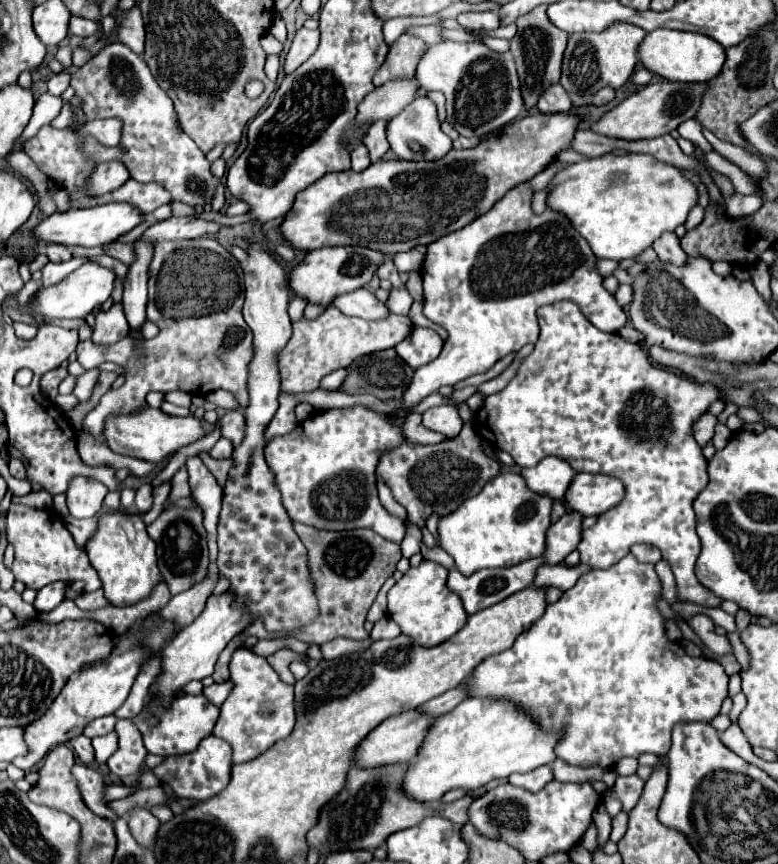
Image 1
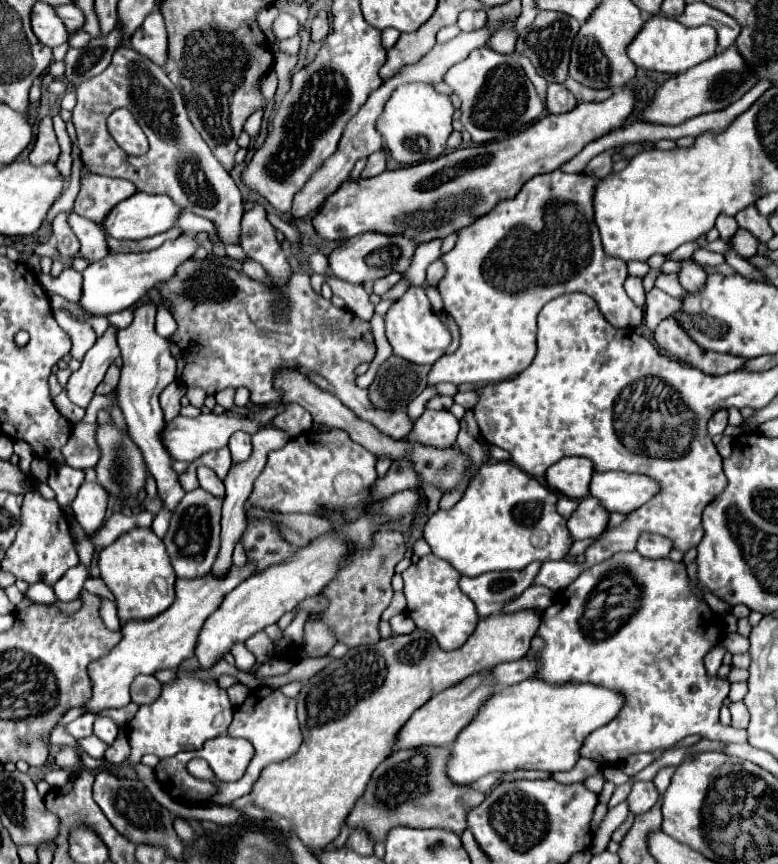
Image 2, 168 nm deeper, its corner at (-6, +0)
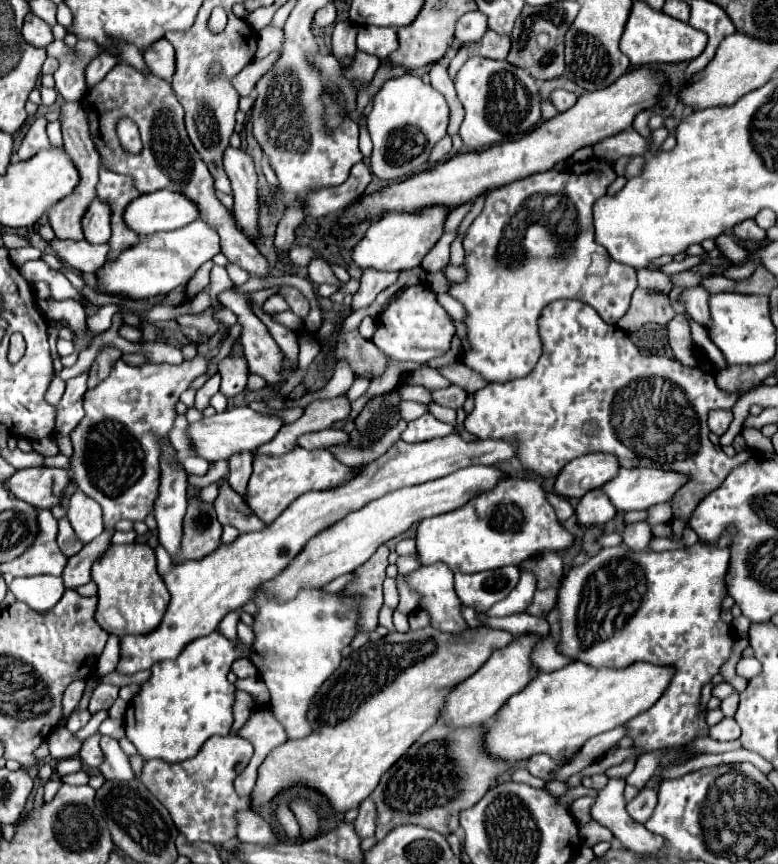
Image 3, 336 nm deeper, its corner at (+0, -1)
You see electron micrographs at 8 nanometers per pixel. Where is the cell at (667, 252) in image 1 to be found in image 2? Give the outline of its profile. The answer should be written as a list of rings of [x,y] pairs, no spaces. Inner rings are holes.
[[[688,259],[688,261],[682,261],[682,269],[680,269],[678,277],[680,277],[682,287],[688,293],[700,293],[704,289],[704,283],[706,283],[706,277],[708,275],[702,271],[700,265],[696,265],[696,263],[692,263]]]

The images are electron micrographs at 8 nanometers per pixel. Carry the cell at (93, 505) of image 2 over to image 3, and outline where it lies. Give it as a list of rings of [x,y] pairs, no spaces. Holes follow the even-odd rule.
[[[76,490],[74,496],[70,498],[68,520],[70,520],[76,536],[84,544],[98,538],[102,534],[102,530],[104,530],[102,508],[98,506],[98,502],[94,502],[86,494],[82,494],[82,490]]]

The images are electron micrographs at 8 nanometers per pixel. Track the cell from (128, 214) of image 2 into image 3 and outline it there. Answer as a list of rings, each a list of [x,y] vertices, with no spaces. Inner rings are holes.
[[[158,190],[150,194],[140,194],[126,206],[126,224],[140,238],[154,234],[176,230],[186,226],[198,218],[198,208],[182,194],[174,194],[170,190]]]

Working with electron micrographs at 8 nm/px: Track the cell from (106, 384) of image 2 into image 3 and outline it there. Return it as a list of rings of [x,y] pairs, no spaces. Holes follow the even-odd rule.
[[[104,348],[104,350],[96,356],[96,360],[94,360],[92,368],[90,368],[88,388],[94,388],[94,386],[98,386],[98,382],[106,380],[106,376],[110,376],[110,370],[114,368],[114,362],[116,362],[120,356],[122,356],[122,354],[120,354],[116,348]]]

